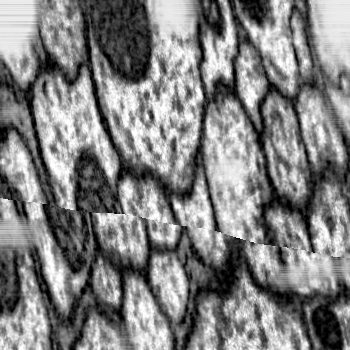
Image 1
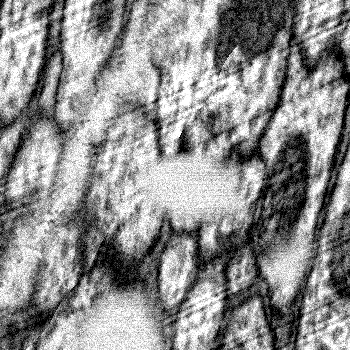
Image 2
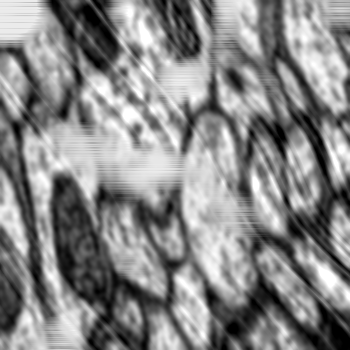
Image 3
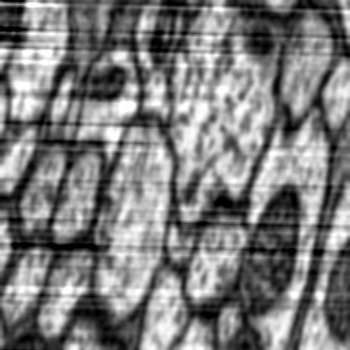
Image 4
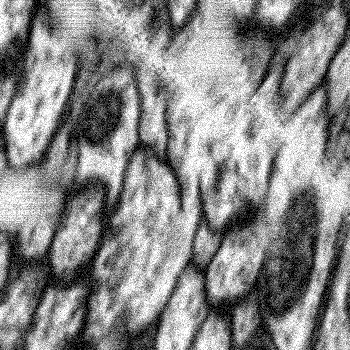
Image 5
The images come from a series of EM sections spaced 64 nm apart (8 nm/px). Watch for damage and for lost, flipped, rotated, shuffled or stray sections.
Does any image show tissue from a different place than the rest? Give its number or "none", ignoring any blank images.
none

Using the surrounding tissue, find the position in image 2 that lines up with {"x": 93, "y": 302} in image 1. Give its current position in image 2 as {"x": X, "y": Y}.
{"x": 253, "y": 281}

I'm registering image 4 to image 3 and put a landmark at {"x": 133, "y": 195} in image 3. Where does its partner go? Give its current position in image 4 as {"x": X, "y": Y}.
{"x": 211, "y": 199}

